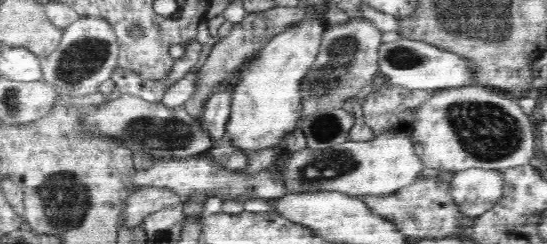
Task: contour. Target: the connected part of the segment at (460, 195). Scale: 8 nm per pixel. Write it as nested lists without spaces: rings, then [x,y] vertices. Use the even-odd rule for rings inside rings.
[[[468,168],[454,173],[449,187],[455,205],[459,205],[461,213],[471,221],[491,210],[499,198],[503,198],[505,181],[500,170]]]

